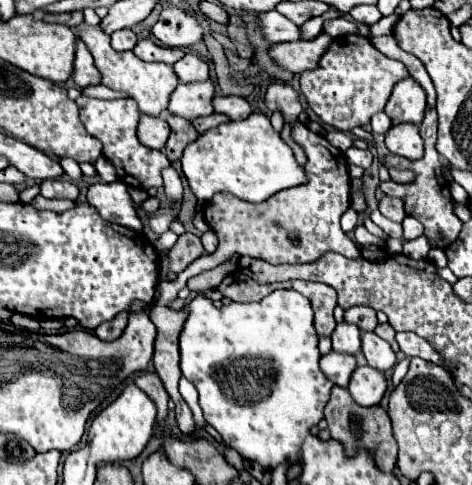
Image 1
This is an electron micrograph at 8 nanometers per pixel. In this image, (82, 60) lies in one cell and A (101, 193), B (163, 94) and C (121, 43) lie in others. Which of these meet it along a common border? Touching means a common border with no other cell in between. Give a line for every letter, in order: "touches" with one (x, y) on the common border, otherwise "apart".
A: apart
B: touches (92, 57)
C: apart

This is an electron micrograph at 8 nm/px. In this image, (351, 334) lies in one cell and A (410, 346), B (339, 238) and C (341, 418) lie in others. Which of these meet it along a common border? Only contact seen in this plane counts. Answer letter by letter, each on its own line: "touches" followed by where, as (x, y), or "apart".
A: apart
B: apart
C: apart

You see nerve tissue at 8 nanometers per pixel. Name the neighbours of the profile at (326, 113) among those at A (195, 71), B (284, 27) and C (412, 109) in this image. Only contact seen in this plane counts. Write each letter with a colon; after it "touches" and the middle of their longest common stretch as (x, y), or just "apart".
A: apart
B: apart
C: touches (392, 89)

